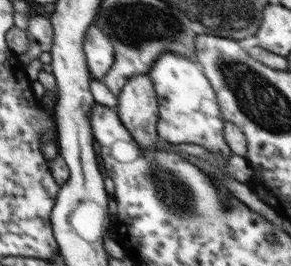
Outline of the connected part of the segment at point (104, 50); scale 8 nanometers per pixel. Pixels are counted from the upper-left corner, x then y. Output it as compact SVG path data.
M93 24L87 29L83 40L83 52L91 79L103 82L105 74L113 66L114 51L113 44L109 42L109 38L105 38L103 30L97 25Z

